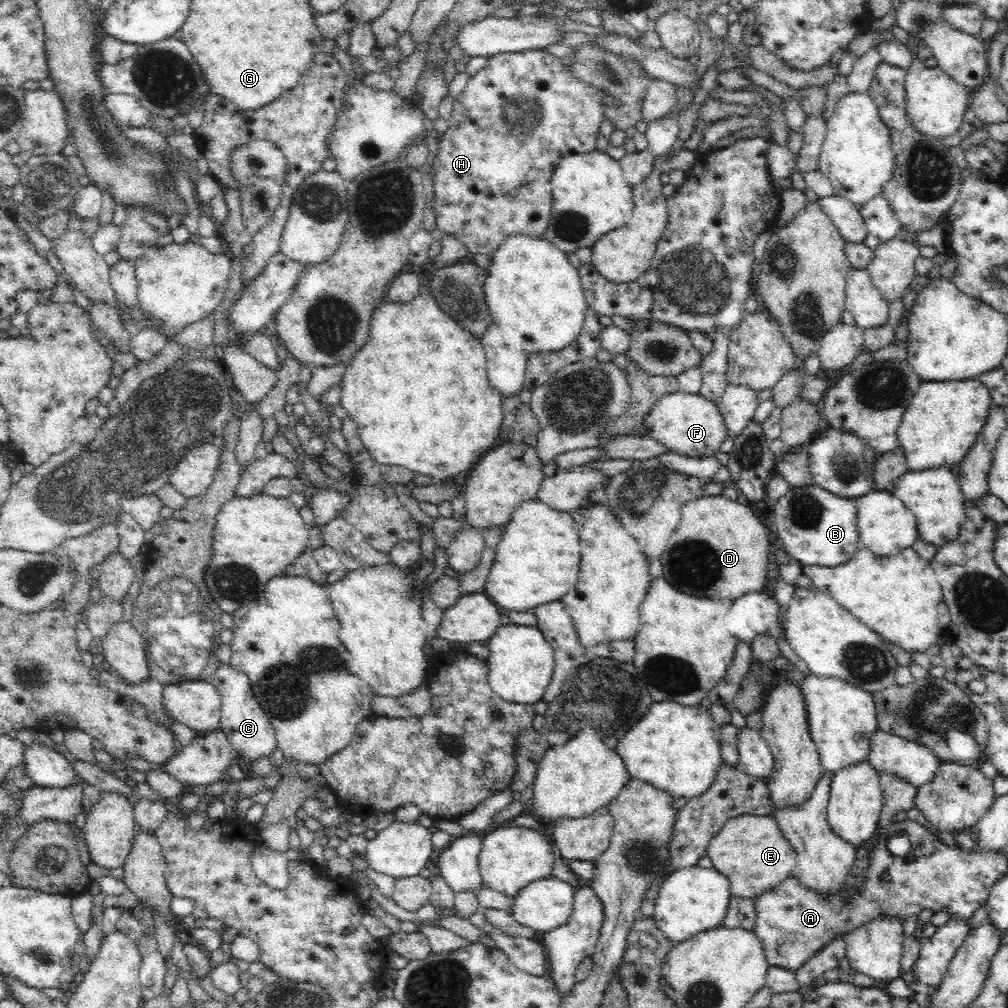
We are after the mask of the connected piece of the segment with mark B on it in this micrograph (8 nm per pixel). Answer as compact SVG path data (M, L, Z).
M816 482L804 487L792 487L780 496L767 511L777 538L783 542L785 552L805 567L834 567L850 560L860 548L858 510L854 500L824 491Z

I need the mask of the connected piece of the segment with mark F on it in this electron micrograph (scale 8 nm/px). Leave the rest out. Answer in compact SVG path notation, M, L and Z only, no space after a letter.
M680 390L660 398L646 415L644 428L646 437L664 444L672 453L694 458L719 452L719 447L728 437L718 404L704 398L700 393L688 394Z

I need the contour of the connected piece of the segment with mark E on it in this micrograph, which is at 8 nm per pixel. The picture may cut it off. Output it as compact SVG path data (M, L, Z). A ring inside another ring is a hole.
M744 815L728 820L720 832L710 839L707 856L716 870L728 877L731 896L738 898L756 899L763 892L772 890L777 884L780 884L780 881L791 876L791 870L797 863L797 852L788 844L777 820L772 815Z

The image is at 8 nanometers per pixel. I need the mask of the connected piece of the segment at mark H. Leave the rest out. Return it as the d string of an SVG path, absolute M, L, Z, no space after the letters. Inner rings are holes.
M528 50L524 52L500 53L488 58L484 68L476 71L474 78L468 80L464 90L456 97L452 108L452 117L447 120L448 130L439 142L437 155L432 164L433 193L435 194L434 210L437 228L446 234L451 234L466 246L473 255L484 254L492 256L500 247L502 240L512 232L522 232L528 236L542 236L546 232L552 210L552 173L557 165L562 164L566 158L596 148L596 139L600 134L600 124L604 117L604 98L602 91L580 82L572 73L571 67L563 58L553 56L544 50Z

